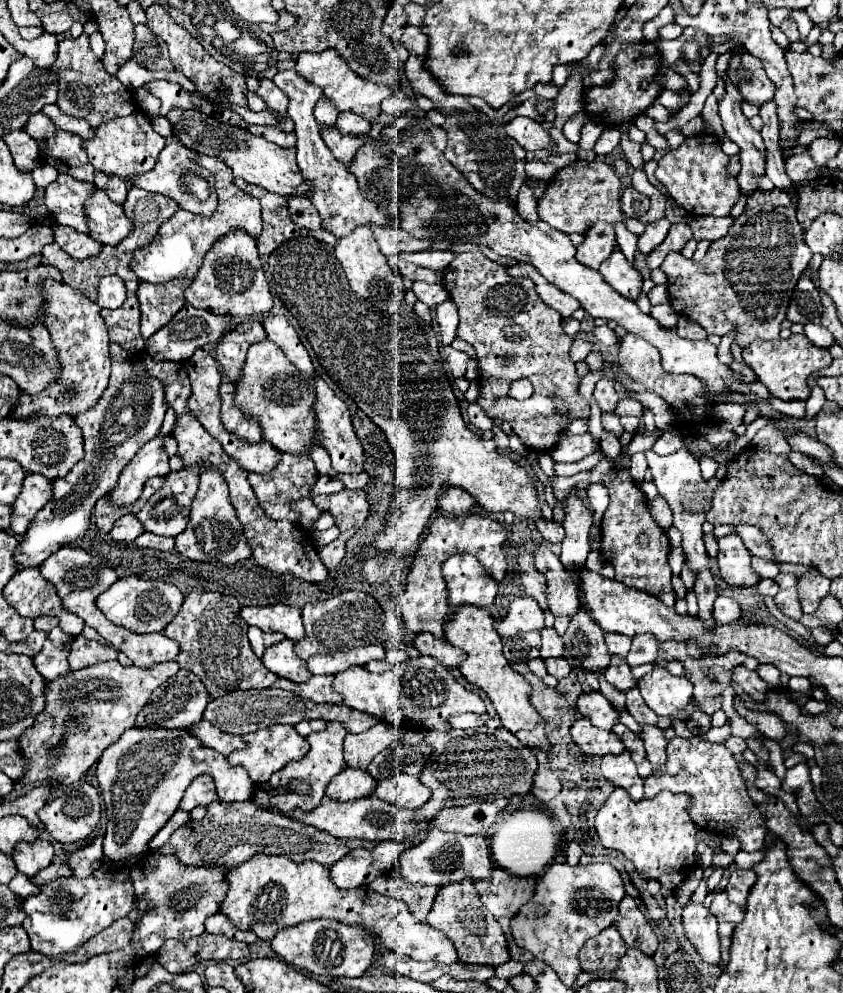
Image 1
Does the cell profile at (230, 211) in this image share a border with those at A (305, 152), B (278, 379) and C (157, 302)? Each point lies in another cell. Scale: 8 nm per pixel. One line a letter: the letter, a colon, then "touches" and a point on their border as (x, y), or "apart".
A: apart
B: apart
C: touches (166, 281)

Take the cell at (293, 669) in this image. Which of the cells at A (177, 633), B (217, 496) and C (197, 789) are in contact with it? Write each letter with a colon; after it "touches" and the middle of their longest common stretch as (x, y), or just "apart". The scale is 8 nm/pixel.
A: touches (269, 669)
B: apart
C: apart

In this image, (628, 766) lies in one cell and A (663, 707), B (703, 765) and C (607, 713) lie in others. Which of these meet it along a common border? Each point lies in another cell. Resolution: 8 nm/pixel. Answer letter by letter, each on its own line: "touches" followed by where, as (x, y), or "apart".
A: apart
B: touches (643, 789)
C: apart

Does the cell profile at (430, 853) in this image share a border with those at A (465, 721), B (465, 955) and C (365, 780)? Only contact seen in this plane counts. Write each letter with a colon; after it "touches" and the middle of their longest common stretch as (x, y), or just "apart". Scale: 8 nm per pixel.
A: apart
B: touches (456, 882)
C: apart

